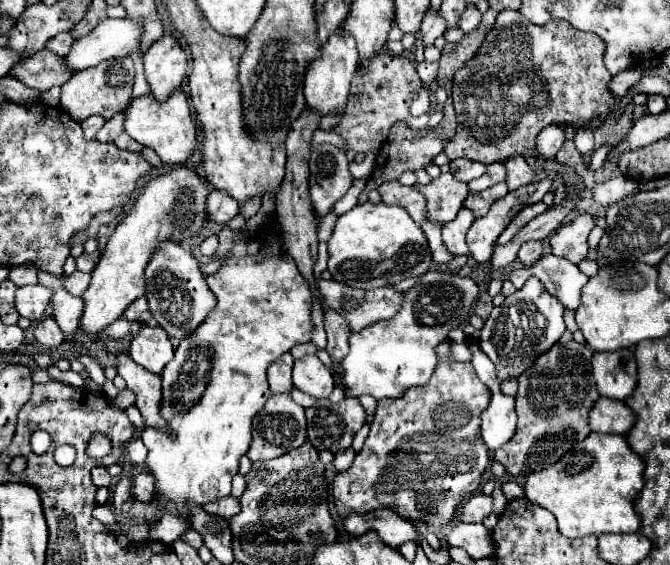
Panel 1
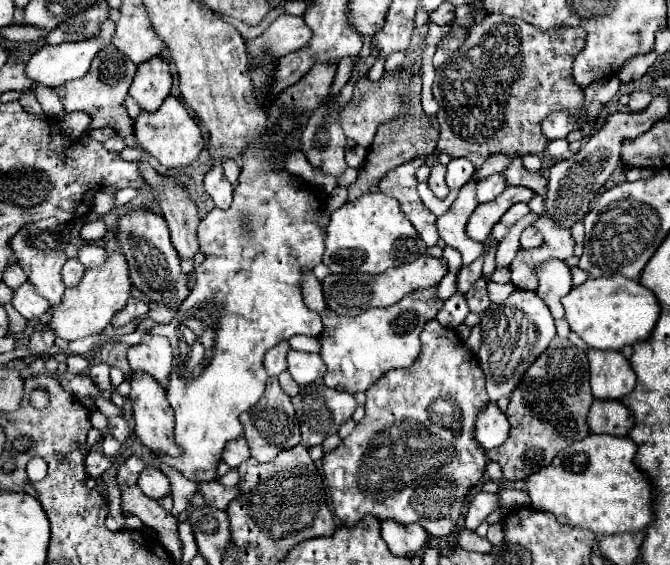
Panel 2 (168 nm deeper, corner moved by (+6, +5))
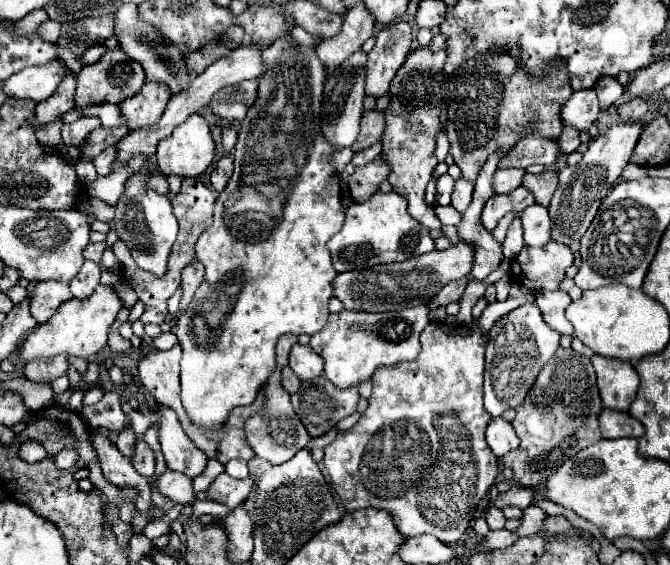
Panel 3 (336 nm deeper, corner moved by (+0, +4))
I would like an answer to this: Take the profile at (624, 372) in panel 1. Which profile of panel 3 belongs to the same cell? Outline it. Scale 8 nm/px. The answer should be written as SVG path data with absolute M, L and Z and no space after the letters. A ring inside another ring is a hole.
M598 355L592 357L592 365L596 369L604 407L614 411L628 411L640 385L640 377L634 367L628 361L614 361Z

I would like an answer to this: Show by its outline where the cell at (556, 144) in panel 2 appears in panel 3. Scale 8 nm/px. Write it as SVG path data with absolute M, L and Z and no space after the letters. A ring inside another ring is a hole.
M564 123L562 127L562 133L558 137L558 147L562 153L572 153L576 151L576 147L580 145L580 137L578 137L578 131L576 129L570 129L570 125Z

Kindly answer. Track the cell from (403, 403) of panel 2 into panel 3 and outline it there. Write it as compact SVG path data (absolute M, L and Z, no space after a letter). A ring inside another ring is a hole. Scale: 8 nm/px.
M474 319L470 325L454 325L448 327L444 323L428 323L426 329L420 335L420 343L422 343L422 351L414 361L402 363L402 365L392 365L390 369L376 369L374 377L372 377L372 397L368 399L368 409L362 413L362 417L358 419L358 423L348 429L348 431L338 431L336 439L324 449L324 467L330 473L332 485L336 489L336 493L340 495L340 501L344 505L346 511L356 511L362 507L374 507L374 509L384 509L392 515L394 525L398 527L398 531L404 537L418 537L422 533L434 535L436 539L440 539L442 543L456 543L462 533L470 527L472 519L476 517L478 505L480 501L486 497L486 493L490 491L490 487L496 483L496 477L500 473L500 463L498 457L494 457L494 453L490 451L486 439L484 439L484 431L490 423L490 415L484 409L482 403L482 373L484 373L484 349L490 341L490 335L482 331L482 327L478 325L478 319Z

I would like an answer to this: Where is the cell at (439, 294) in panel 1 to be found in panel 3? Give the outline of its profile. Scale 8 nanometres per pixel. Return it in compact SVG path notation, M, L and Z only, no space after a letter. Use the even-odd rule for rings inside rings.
M418 305L418 307L408 307L402 311L390 311L390 313L358 313L358 311L348 311L342 309L340 313L332 313L326 327L318 333L312 335L310 347L324 359L324 375L340 389L358 385L366 379L372 377L372 373L378 367L390 367L402 361L414 361L420 353L420 333L428 325L428 307Z

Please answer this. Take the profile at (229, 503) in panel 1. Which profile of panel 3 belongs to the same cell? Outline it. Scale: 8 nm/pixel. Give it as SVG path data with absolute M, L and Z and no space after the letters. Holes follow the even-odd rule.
M220 473L214 479L214 483L208 487L208 499L220 501L220 503L228 505L230 509L234 509L246 501L248 493L252 491L252 485L254 485L252 477L232 479L228 473Z

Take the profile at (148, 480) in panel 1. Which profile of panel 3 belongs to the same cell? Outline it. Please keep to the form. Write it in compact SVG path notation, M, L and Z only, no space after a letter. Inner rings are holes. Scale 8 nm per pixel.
M168 469L164 475L160 475L156 479L156 487L158 487L158 491L164 497L172 499L174 503L186 505L186 503L194 503L196 501L192 479L182 475L182 473L178 473L178 471L170 471Z

